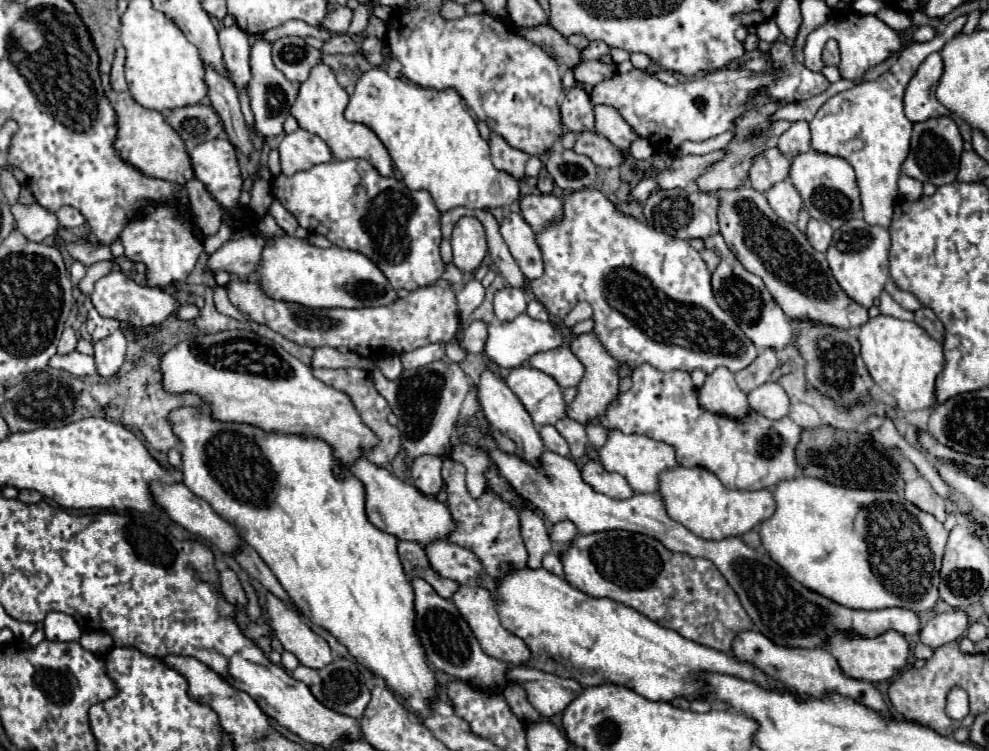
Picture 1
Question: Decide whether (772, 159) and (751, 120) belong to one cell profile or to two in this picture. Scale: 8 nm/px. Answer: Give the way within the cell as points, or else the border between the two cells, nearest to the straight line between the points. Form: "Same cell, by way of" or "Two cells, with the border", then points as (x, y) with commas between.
Two cells, with the border (749, 186), (749, 172), (752, 168), (753, 160), (756, 160), (756, 157), (758, 155), (765, 153), (771, 147)

